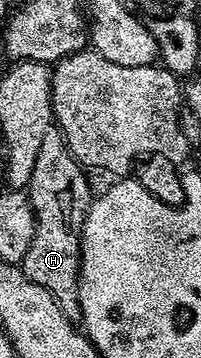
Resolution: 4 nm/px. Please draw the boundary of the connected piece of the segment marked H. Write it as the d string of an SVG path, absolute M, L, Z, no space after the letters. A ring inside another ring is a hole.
M53 126L45 130L37 163L33 165L33 178L25 189L35 215L35 233L21 267L24 276L37 282L37 286L45 286L45 290L53 294L57 306L61 306L61 314L65 314L65 318L73 322L82 321L83 318L79 305L80 229L71 225L71 220L67 217L67 204L80 204L80 209L83 210L90 206L93 191L87 185L86 175L88 173L73 158L58 128Z

